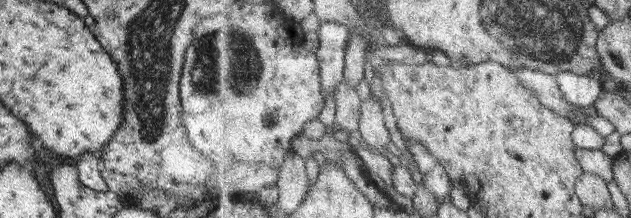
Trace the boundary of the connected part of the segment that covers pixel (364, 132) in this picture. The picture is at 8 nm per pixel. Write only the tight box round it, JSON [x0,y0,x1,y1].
[359,97,391,153]

